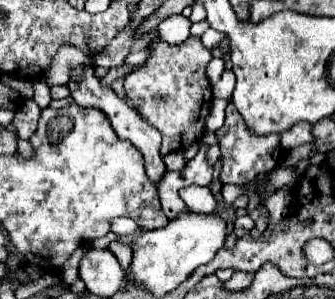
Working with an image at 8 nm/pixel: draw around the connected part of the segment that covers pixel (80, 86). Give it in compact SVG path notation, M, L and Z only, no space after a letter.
M84 66L84 68L72 70L72 80L68 84L68 90L70 90L70 96L76 100L78 106L102 110L108 116L108 120L112 122L118 138L130 140L142 152L142 156L146 160L146 174L148 174L148 178L154 184L158 184L164 178L164 174L168 172L168 168L166 168L166 164L162 160L162 154L160 154L160 132L156 128L152 128L132 106L128 106L124 100L120 100L110 86L102 86L100 78L94 76L94 68Z

